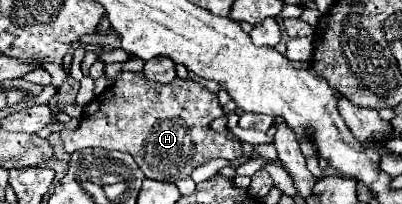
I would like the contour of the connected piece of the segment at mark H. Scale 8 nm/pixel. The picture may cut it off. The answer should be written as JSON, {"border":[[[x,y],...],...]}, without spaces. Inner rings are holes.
{"border":[[[123,71],[117,75],[115,85],[105,89],[101,95],[97,95],[85,109],[81,125],[73,131],[61,131],[61,139],[67,153],[73,153],[77,149],[85,147],[103,147],[103,149],[117,149],[123,153],[131,153],[135,157],[135,163],[145,173],[147,179],[175,183],[179,179],[187,179],[193,169],[201,167],[203,163],[211,159],[237,159],[243,155],[241,143],[237,139],[227,139],[225,133],[211,133],[209,121],[219,117],[221,105],[217,101],[217,95],[205,89],[195,79],[175,79],[171,85],[151,85],[151,81],[143,81],[141,73]]]}

